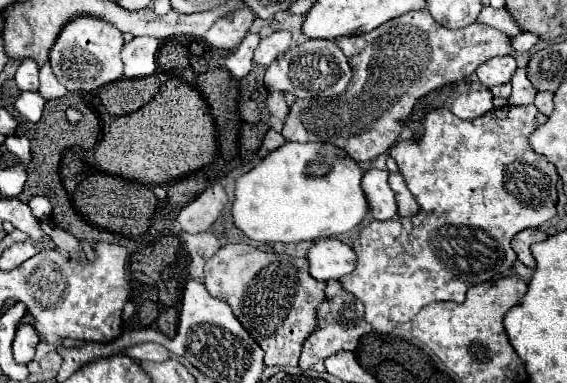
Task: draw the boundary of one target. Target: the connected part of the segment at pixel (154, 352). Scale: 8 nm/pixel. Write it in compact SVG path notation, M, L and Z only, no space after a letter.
M154 342L132 346L128 350L122 350L122 354L128 354L134 360L154 360L154 362L170 360L170 350L164 348L162 344L154 344Z

